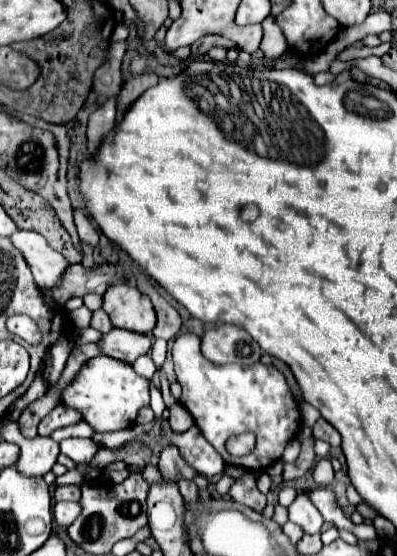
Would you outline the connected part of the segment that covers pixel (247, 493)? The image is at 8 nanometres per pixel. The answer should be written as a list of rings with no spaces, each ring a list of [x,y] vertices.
[[[245,473],[241,479],[235,481],[235,485],[229,491],[231,499],[237,503],[243,503],[247,507],[251,507],[253,511],[263,511],[265,507],[265,495],[259,493],[257,485],[255,485],[255,477],[251,473]]]

